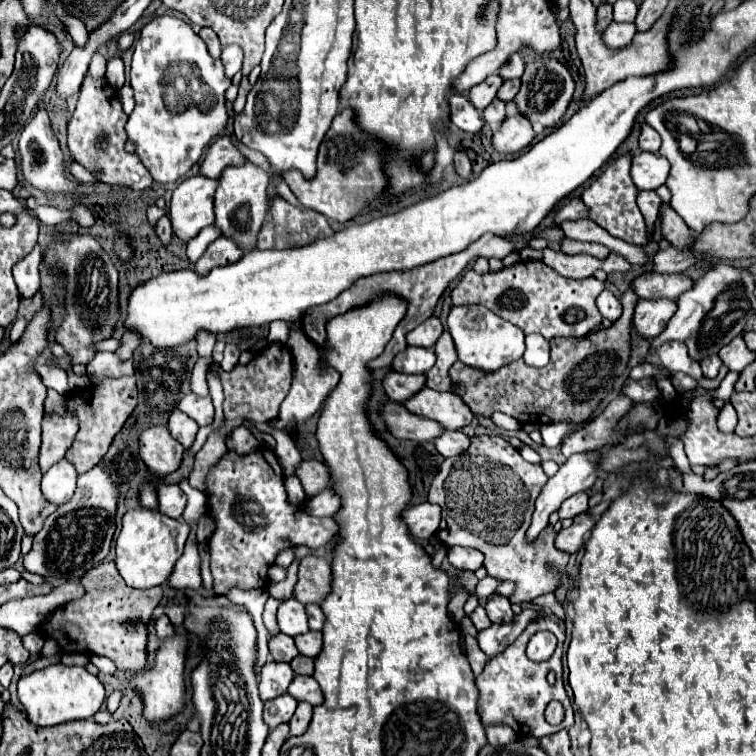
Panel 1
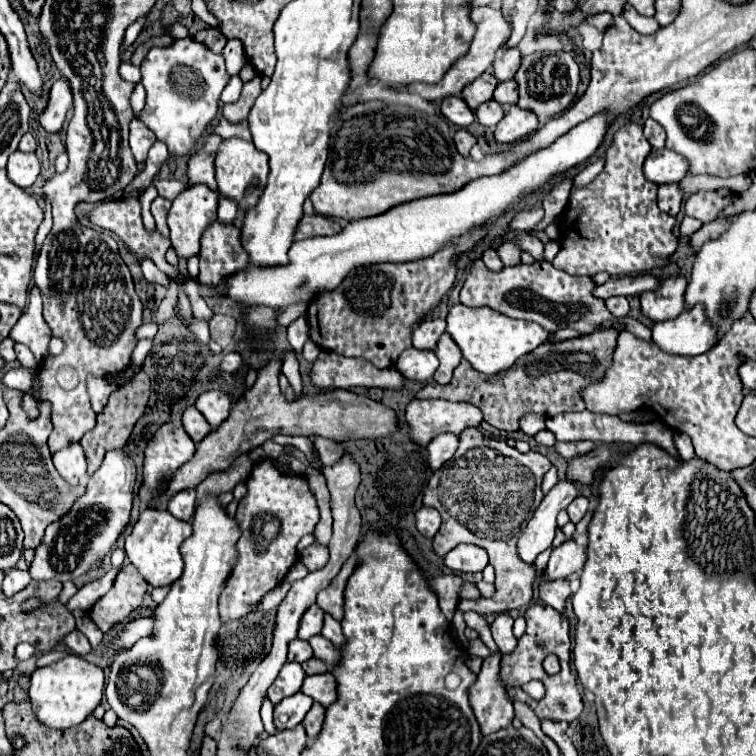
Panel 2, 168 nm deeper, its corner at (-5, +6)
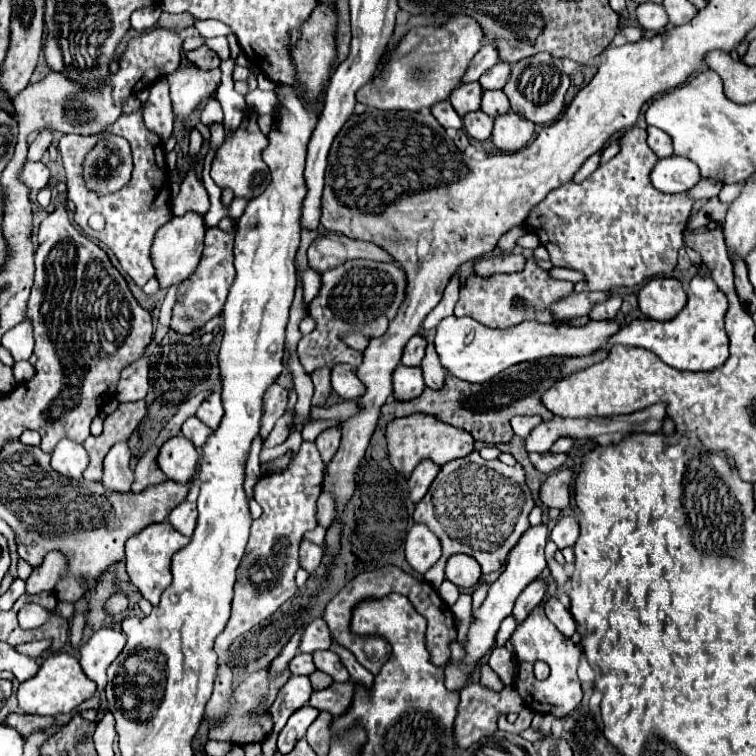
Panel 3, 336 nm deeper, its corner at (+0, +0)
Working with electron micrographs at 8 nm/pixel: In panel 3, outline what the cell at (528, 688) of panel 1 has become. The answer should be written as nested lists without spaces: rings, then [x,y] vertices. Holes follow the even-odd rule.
[[[537,606],[533,614],[517,626],[517,630],[511,636],[511,644],[515,648],[515,658],[517,658],[517,692],[521,694],[525,706],[533,712],[541,714],[553,714],[557,718],[563,718],[569,714],[569,710],[577,708],[583,692],[581,692],[581,682],[577,678],[577,666],[579,666],[579,648],[573,644],[571,638],[565,638],[547,618],[543,606]],[[535,660],[543,660],[549,664],[551,674],[547,680],[539,682],[533,676],[533,664]]]

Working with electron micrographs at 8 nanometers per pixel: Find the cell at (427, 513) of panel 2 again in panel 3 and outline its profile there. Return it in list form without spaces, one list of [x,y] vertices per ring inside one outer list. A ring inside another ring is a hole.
[[[415,524],[405,540],[405,558],[415,572],[425,574],[441,558],[439,538],[423,524]]]

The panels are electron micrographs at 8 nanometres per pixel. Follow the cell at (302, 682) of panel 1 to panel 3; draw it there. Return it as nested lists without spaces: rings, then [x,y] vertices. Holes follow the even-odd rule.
[[[335,682],[325,692],[323,690],[313,692],[313,698],[309,700],[309,704],[313,704],[317,710],[327,710],[333,716],[341,716],[349,710],[353,702],[353,694],[355,694],[355,688],[351,682],[345,682],[345,684]]]

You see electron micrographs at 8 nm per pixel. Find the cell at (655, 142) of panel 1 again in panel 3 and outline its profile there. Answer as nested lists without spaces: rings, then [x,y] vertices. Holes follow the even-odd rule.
[[[649,126],[647,132],[649,132],[647,144],[649,144],[649,148],[651,148],[659,158],[669,158],[669,156],[673,156],[673,142],[671,142],[669,134],[665,134],[663,130],[653,128],[653,126]]]

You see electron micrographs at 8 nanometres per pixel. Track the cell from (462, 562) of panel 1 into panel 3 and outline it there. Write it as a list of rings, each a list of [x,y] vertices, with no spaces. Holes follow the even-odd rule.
[[[455,554],[447,560],[445,578],[453,582],[457,588],[471,588],[477,586],[481,578],[481,568],[477,566],[475,558],[469,558],[465,554]]]

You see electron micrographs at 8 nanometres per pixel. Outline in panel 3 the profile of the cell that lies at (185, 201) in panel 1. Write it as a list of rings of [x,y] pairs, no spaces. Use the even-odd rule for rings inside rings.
[[[185,214],[181,218],[173,216],[165,226],[157,230],[151,244],[151,262],[155,266],[155,278],[159,280],[159,286],[163,290],[173,284],[181,284],[195,272],[203,252],[203,238],[205,238],[205,224],[203,218],[197,214]]]

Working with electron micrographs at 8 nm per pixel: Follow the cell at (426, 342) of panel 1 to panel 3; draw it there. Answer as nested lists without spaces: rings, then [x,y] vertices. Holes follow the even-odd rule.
[[[415,334],[415,336],[407,342],[407,346],[405,346],[405,350],[403,350],[401,364],[403,364],[403,366],[419,366],[419,364],[421,364],[421,358],[423,358],[423,354],[425,354],[425,346],[427,346],[425,338],[419,336],[419,334]]]

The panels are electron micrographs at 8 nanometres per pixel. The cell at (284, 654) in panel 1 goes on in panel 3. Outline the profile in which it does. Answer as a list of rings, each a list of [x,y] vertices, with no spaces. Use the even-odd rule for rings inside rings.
[[[297,654],[295,658],[293,658],[293,662],[289,662],[289,670],[291,670],[291,674],[299,674],[299,676],[309,676],[309,674],[313,674],[317,668],[315,668],[315,664],[313,664],[313,658],[311,658],[311,654]]]

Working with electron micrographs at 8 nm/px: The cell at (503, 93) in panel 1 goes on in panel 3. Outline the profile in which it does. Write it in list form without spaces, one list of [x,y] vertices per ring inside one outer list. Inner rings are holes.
[[[497,90],[497,92],[483,92],[481,110],[483,110],[487,116],[497,118],[497,116],[509,112],[509,100],[505,98],[503,90]]]

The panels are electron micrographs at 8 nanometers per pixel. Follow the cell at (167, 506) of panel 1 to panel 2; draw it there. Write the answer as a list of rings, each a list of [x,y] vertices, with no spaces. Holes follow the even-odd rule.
[[[182,490],[168,500],[168,510],[172,512],[172,516],[180,520],[190,520],[190,516],[194,514],[194,500],[196,500],[194,490]]]

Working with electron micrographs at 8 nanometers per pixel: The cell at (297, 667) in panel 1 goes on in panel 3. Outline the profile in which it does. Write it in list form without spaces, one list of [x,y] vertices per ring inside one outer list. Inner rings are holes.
[[[315,670],[315,674],[309,678],[311,678],[311,684],[315,690],[325,690],[333,684],[333,678],[329,678],[325,672],[319,672],[319,670]]]

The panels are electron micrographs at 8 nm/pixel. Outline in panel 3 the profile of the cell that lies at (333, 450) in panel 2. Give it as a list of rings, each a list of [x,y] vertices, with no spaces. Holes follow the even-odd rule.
[[[339,426],[327,428],[327,430],[323,430],[323,432],[317,436],[315,444],[317,444],[317,448],[319,448],[321,458],[323,458],[325,464],[329,464],[331,458],[335,456],[335,452],[337,452],[337,448],[339,448],[339,442],[341,442],[341,428],[339,428]]]

